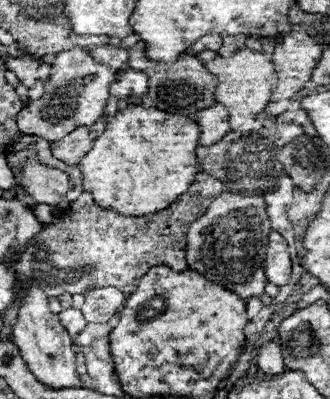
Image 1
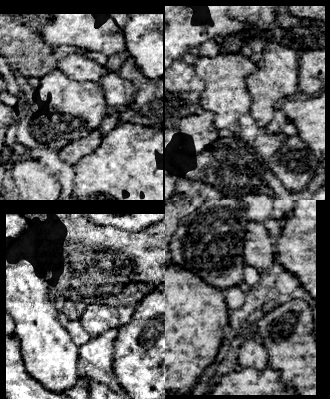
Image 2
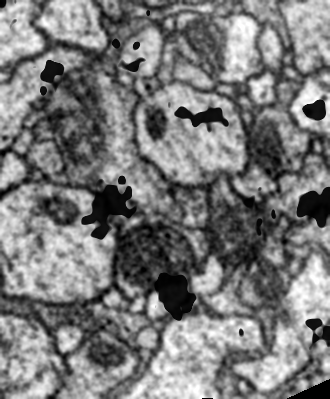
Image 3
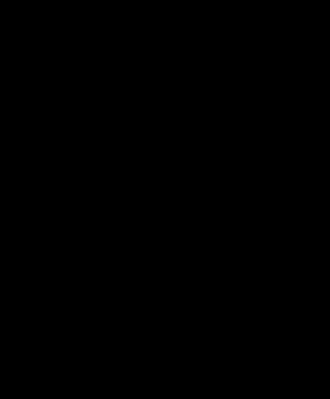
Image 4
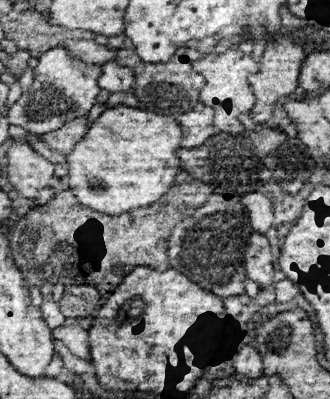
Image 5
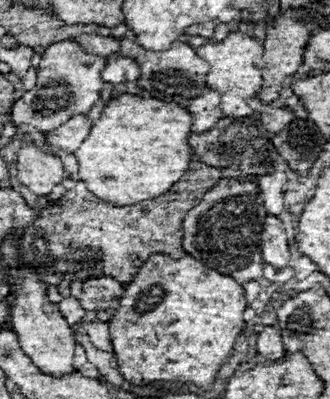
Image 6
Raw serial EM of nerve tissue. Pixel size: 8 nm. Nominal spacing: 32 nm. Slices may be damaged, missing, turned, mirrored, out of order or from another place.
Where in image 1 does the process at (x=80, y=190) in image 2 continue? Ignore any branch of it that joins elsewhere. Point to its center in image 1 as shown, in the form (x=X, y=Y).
(x=146, y=158)

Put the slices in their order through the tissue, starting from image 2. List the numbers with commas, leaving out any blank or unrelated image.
2, 3, 5, 6, 1

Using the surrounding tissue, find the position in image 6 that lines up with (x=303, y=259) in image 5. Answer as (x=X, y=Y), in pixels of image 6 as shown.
(x=318, y=237)

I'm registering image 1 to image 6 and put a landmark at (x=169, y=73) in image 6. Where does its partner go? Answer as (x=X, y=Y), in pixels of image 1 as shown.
(x=175, y=86)

